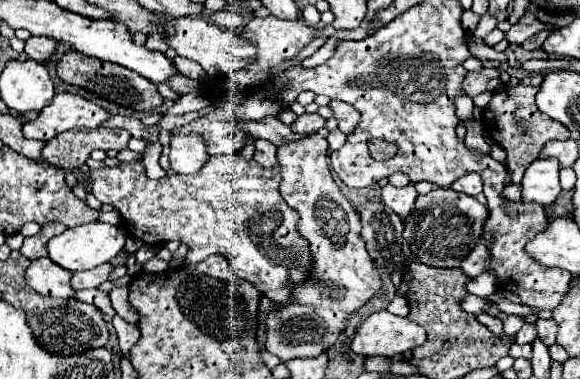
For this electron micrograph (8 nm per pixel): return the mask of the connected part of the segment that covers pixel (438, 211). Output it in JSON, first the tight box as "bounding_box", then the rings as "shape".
{"bounding_box":[404,187,488,267],"shape":[[[436,187],[426,195],[418,195],[414,209],[404,219],[404,239],[412,247],[418,261],[430,267],[460,267],[460,261],[482,239],[488,209],[470,195]]]}

